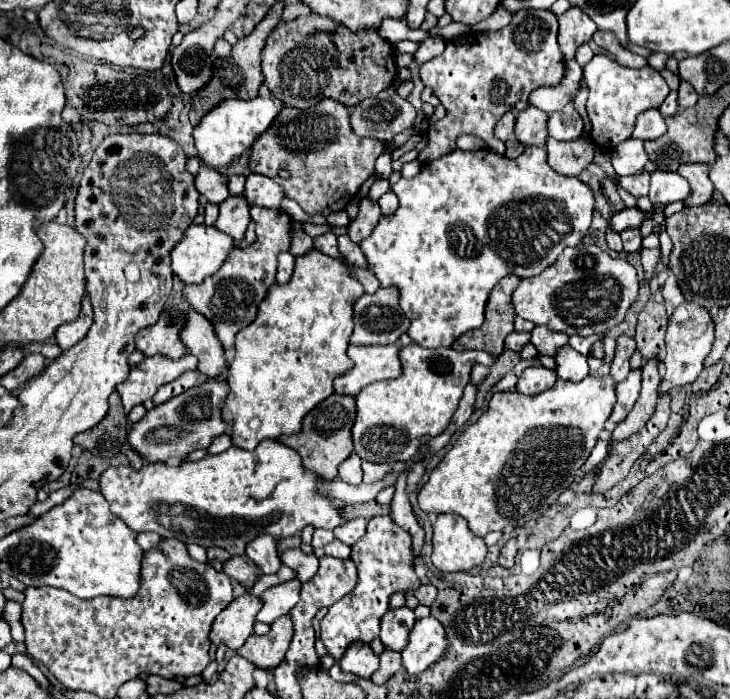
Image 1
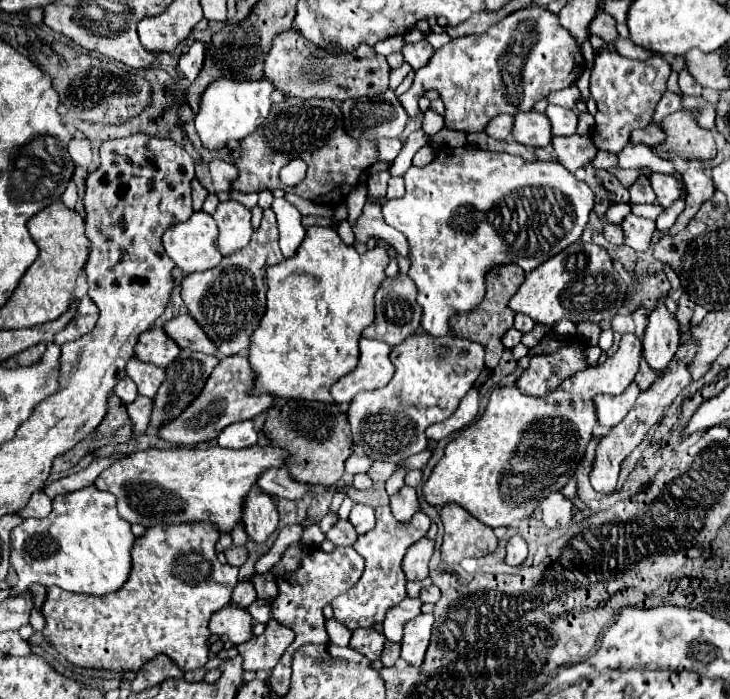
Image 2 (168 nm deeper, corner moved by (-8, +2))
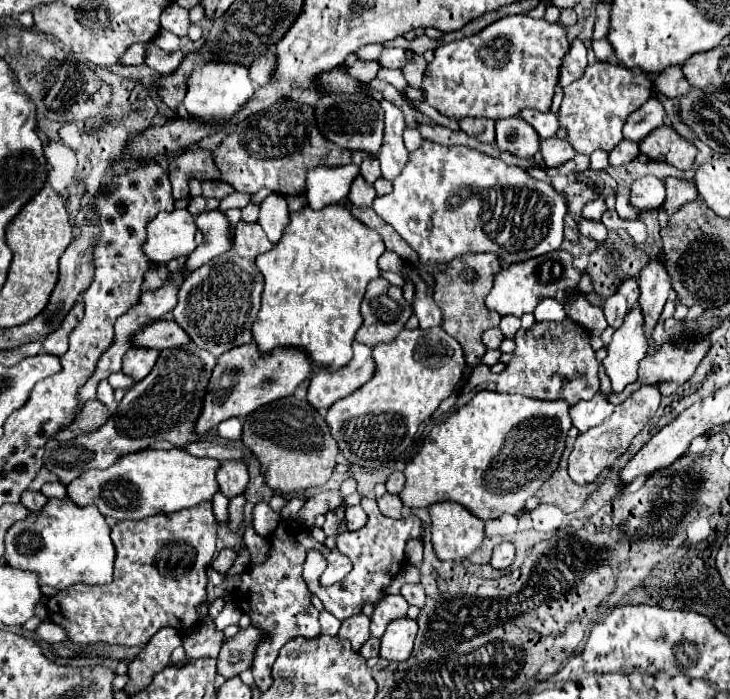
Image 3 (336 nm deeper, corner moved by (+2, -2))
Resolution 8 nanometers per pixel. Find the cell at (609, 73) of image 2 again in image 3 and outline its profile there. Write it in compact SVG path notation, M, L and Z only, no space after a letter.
M598 61L586 67L586 73L576 83L564 87L564 101L558 109L560 125L568 131L566 141L584 155L590 155L596 149L612 151L624 137L622 127L630 113L640 109L652 97L654 83L640 71L632 71L628 67L612 65L606 61Z

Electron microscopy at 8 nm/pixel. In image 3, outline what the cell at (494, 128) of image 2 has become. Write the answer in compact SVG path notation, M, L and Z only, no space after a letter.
M464 119L460 123L462 131L470 137L476 137L482 143L494 143L494 123L492 119Z

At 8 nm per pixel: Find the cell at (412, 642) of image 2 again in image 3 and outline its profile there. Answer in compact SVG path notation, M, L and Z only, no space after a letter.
M410 617L396 619L396 623L388 625L388 631L380 639L380 657L388 661L402 663L410 659L412 647L414 647L414 637L418 631L418 623Z

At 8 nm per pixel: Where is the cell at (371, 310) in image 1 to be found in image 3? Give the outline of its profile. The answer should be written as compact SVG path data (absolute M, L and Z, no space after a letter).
M378 277L368 283L362 303L364 323L356 333L356 341L368 347L390 343L404 329L410 315L412 305L406 303L402 289Z

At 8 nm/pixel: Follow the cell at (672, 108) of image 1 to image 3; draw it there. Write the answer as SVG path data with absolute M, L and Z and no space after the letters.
M650 97L638 111L634 111L624 125L624 139L640 143L652 129L664 123L666 111L658 97Z

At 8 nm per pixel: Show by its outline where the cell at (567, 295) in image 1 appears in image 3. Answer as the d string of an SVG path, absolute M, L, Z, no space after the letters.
M560 249L560 251L554 251L552 255L542 255L532 261L516 263L516 267L504 267L494 279L494 287L486 297L486 307L498 311L500 315L522 317L524 313L534 313L536 305L548 297L566 305L568 291L586 295L578 285L582 277L584 277L584 271L574 267L574 255Z

